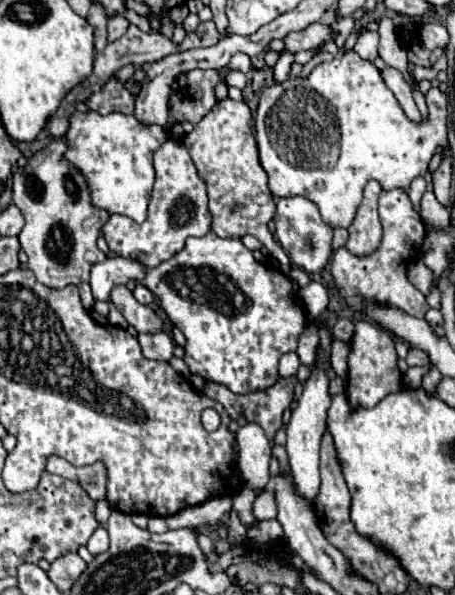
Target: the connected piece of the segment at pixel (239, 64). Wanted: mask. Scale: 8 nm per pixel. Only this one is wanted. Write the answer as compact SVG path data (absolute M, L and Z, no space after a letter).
M237 53L233 58L231 58L231 62L229 62L229 68L227 70L241 70L243 74L246 74L251 69L251 60L249 60L249 56L243 53Z

